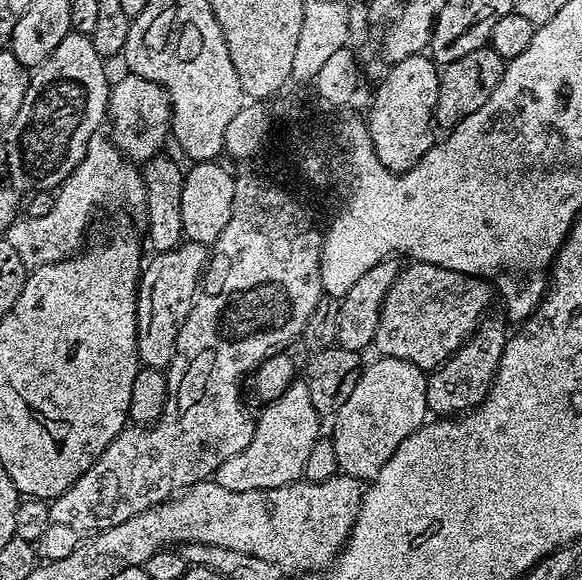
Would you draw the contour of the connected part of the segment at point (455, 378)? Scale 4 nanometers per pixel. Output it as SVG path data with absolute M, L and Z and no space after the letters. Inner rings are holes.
M489 312L461 349L428 373L426 403L429 414L448 419L453 415L463 415L482 404L496 378L509 336L510 322L507 316L503 312Z

